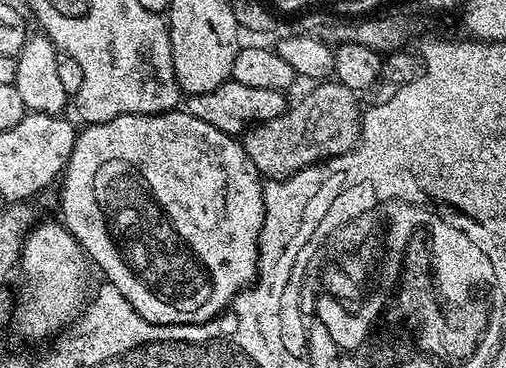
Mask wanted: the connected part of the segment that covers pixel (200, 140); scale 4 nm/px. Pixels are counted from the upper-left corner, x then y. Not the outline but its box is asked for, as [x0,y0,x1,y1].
[59,108,265,326]

